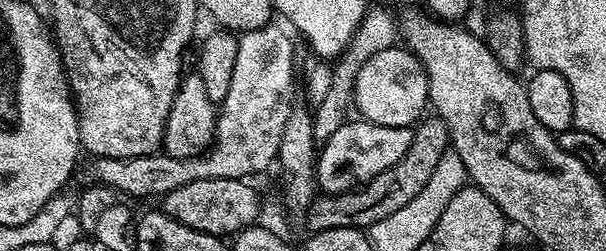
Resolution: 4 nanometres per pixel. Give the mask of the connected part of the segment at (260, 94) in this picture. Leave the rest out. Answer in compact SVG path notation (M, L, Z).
M277 24L264 28L247 30L239 37L236 48L236 68L232 68L232 84L228 87L228 96L220 103L217 111L218 126L214 130L214 144L197 158L173 158L165 152L155 152L136 156L135 158L99 158L93 164L94 178L99 183L112 187L119 195L131 194L134 198L161 199L168 192L176 192L176 188L184 188L184 184L192 184L192 180L212 180L213 178L249 179L249 174L258 174L271 165L275 165L278 149L284 136L284 124L288 124L288 116L294 98L294 46L290 38Z

